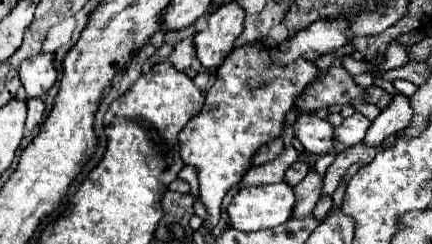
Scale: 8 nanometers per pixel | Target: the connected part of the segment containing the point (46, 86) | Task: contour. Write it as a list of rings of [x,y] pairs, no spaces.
[[[39,53],[31,59],[25,59],[19,67],[19,77],[29,97],[43,97],[57,81],[53,55]]]

